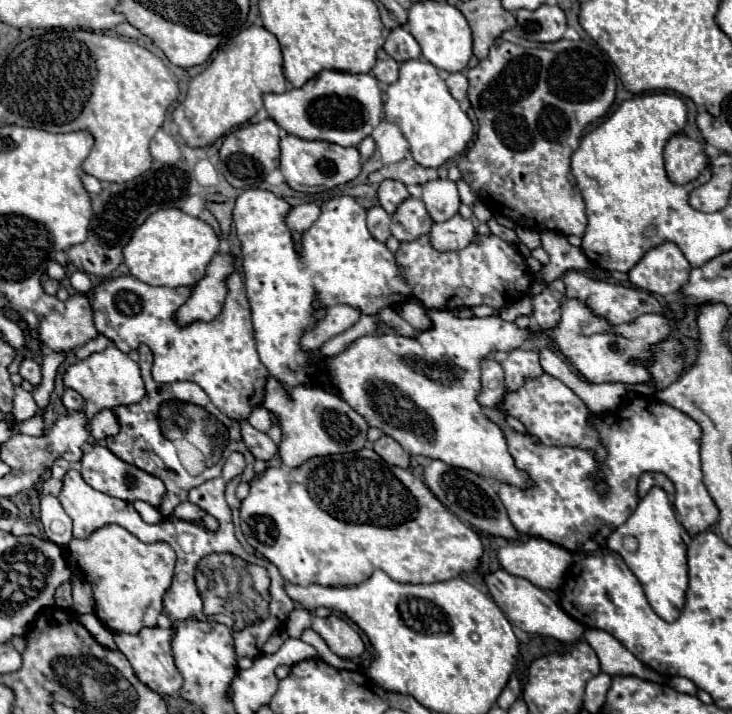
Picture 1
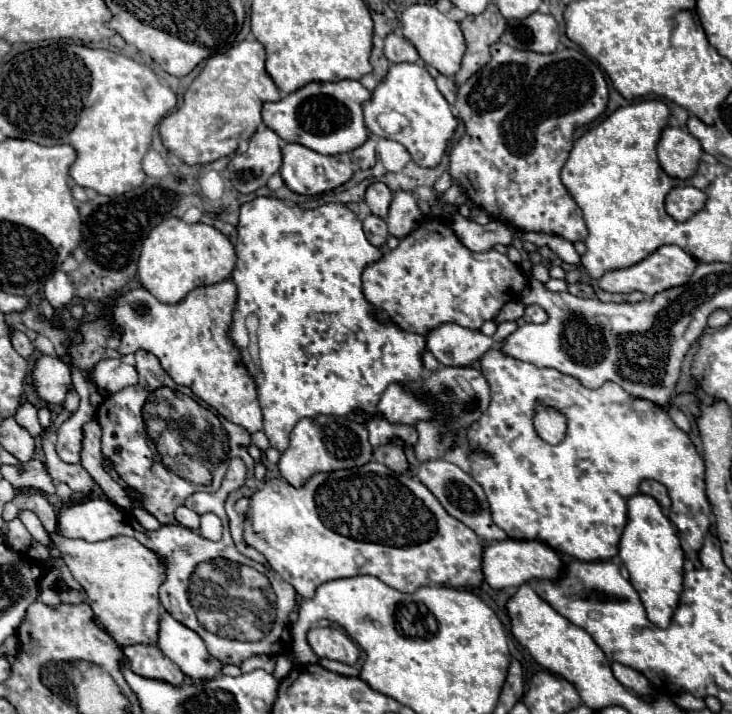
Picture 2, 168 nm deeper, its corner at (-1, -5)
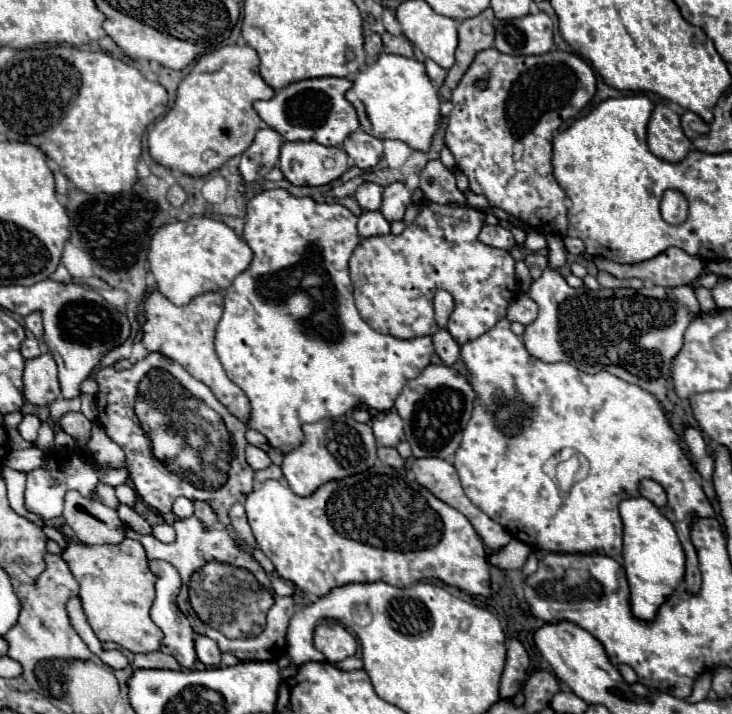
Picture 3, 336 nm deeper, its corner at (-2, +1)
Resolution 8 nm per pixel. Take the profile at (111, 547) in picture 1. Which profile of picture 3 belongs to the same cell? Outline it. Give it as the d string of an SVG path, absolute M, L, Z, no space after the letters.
M70 539L62 551L62 559L80 583L82 609L100 641L114 641L132 653L150 653L160 647L162 629L150 619L154 575L150 575L142 543L122 539L118 545L86 545Z

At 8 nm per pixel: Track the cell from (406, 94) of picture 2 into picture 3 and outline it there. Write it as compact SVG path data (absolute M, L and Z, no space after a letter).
M382 53L376 63L368 65L366 71L358 73L358 77L354 79L354 85L346 93L346 99L356 107L360 125L362 125L362 129L368 135L378 137L378 139L400 139L408 147L412 147L416 151L424 151L424 153L430 151L432 137L438 131L438 125L442 121L442 115L440 115L440 93L430 83L430 79L426 75L426 67L420 61L406 59L402 55Z

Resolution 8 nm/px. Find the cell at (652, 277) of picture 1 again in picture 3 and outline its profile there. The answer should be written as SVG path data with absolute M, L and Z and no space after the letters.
M668 247L654 259L632 265L620 265L602 257L594 257L594 263L600 271L606 271L616 279L638 277L642 281L652 281L654 285L662 287L678 287L692 283L704 269L704 261L700 257L688 255L680 247Z

